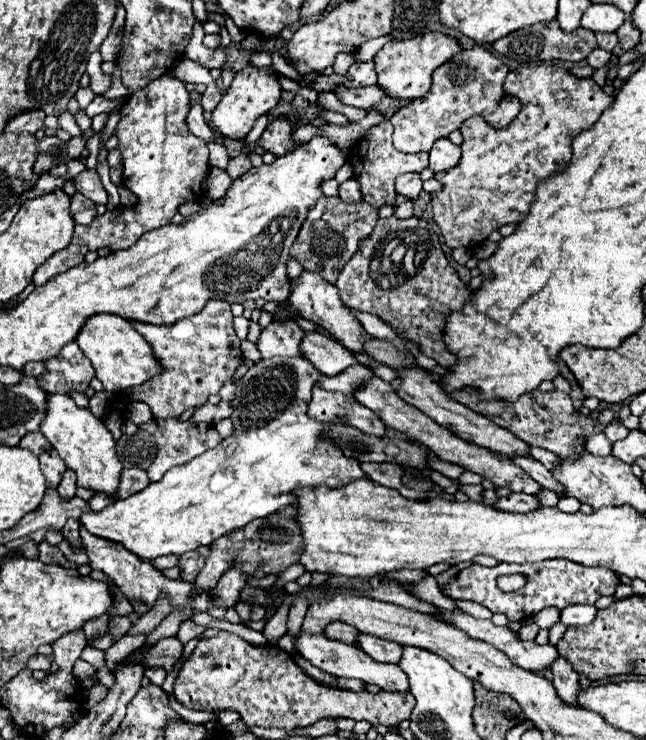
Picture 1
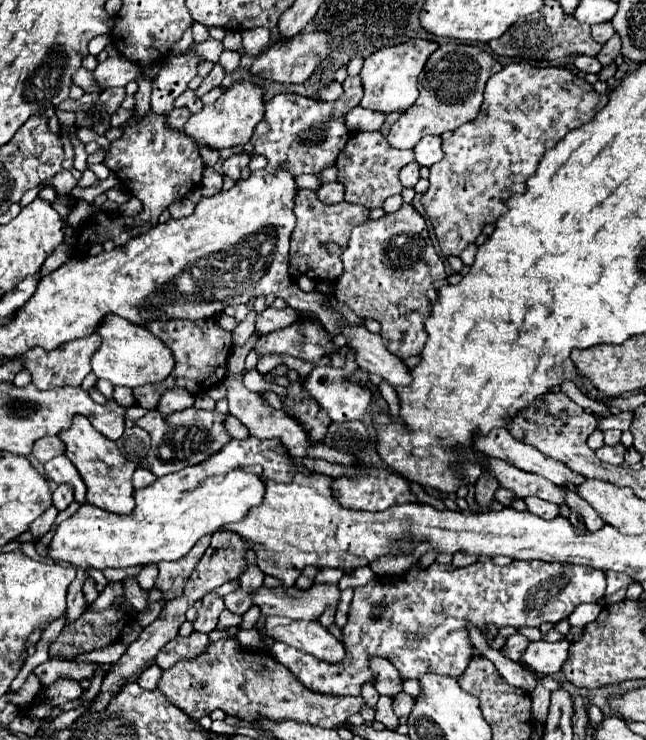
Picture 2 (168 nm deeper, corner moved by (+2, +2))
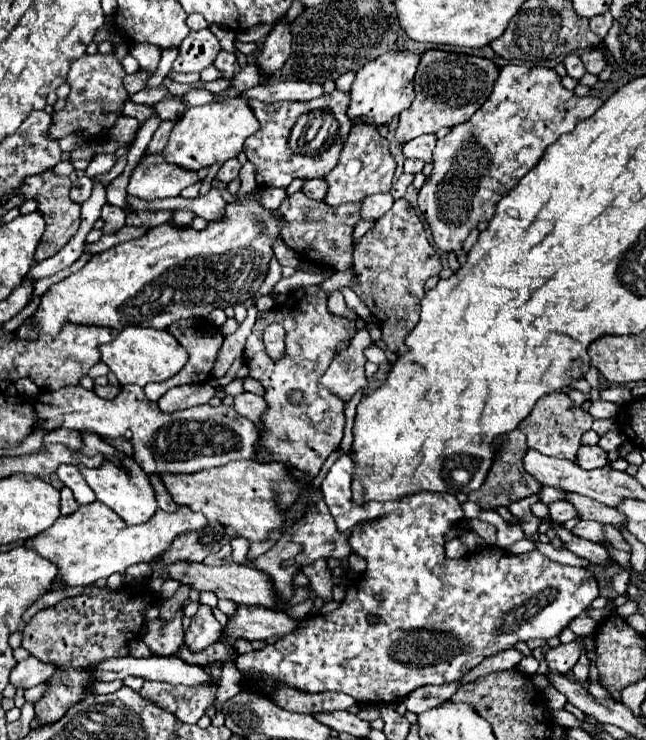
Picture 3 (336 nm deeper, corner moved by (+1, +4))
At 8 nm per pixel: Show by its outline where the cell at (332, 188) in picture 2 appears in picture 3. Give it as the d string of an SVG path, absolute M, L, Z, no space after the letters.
M323 178L321 180L307 180L303 186L303 192L307 196L311 196L313 200L323 200L327 196L327 182Z

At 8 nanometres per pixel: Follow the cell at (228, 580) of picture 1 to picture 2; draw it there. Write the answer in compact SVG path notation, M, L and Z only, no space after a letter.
M208 594L206 598L202 598L202 606L194 620L194 632L210 634L212 630L216 630L216 622L222 610L224 610L224 602L216 594Z

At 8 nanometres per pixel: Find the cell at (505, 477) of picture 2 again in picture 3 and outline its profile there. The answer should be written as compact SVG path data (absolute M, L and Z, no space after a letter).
M567 492L567 502L575 506L579 516L583 520L597 520L601 524L611 524L611 526L625 526L625 516L621 512L615 512L615 508L609 508L605 504L599 504L597 500L585 498L585 496L575 496L575 492Z

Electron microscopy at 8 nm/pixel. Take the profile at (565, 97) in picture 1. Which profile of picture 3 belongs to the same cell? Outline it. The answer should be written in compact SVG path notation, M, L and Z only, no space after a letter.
M507 64L501 68L487 102L463 124L437 140L433 172L419 190L419 208L429 222L433 240L443 252L457 252L479 222L489 222L503 194L541 160L545 148L561 134L571 132L581 120L593 116L603 100L577 96L561 84L551 68Z

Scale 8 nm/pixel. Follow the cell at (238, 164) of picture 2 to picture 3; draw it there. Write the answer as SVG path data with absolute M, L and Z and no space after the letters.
M237 158L227 160L227 162L219 168L219 172L217 172L217 180L229 184L231 180L235 180L235 178L239 176L239 170L241 170L241 162L239 162Z

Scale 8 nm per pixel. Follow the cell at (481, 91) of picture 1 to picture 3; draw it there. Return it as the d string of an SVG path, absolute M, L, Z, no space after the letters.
M443 50L425 52L421 56L421 64L415 74L417 96L413 104L399 114L399 126L395 130L397 142L407 144L409 140L421 134L435 134L443 126L453 128L461 122L467 122L489 98L497 74L499 68L489 58L443 52Z

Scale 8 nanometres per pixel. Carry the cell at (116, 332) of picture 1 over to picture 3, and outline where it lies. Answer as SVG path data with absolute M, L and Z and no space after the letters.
M125 326L117 338L109 344L99 346L101 362L109 366L109 370L117 376L119 384L137 384L145 386L149 382L163 382L175 376L187 364L187 352L181 344L167 334L165 330L155 328L139 328L139 326Z

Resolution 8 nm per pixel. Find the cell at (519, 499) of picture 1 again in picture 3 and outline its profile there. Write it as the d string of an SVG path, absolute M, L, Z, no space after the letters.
M557 500L557 502L551 502L547 506L549 506L549 518L557 524L563 524L563 522L579 516L577 510L567 500Z

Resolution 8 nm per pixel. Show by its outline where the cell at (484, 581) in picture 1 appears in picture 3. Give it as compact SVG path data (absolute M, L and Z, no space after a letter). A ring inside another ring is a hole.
M341 456L323 480L321 492L339 530L347 530L351 524L363 520L367 522L361 528L355 526L349 538L351 548L367 562L361 582L355 584L357 588L351 586L347 590L347 596L337 610L305 618L299 630L267 644L263 650L237 654L235 662L243 674L265 674L271 680L291 684L303 692L345 692L357 702L399 702L419 686L447 684L465 676L483 658L513 648L515 642L559 636L559 632L599 596L599 584L587 568L563 566L537 550L509 556L497 546L487 546L481 552L473 552L459 560L445 558L443 534L451 524L463 518L463 510L453 494L419 492L393 502L355 504L351 496L353 472L353 456ZM367 614L377 614L381 622L371 626Z

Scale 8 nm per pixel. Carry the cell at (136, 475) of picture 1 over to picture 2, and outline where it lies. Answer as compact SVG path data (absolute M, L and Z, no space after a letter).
M138 468L138 470L134 472L134 488L150 486L154 480L156 480L156 476L154 476L150 470L146 470L146 468Z

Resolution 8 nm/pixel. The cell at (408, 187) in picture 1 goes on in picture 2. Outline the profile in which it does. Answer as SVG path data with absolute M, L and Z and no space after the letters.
M410 162L400 170L400 182L404 188L414 188L416 182L420 180L420 172L418 172L418 162Z

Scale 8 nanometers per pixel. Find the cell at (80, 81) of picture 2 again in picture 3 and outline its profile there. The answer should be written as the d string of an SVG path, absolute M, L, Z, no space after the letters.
M93 54L93 56L81 56L71 64L71 70L67 74L67 84L71 86L71 94L67 96L67 104L61 112L53 114L53 126L51 126L51 136L61 140L63 136L83 130L87 136L105 136L99 132L107 132L115 120L123 112L123 104L129 98L123 86L123 76L125 70L123 66L115 60L113 54Z

